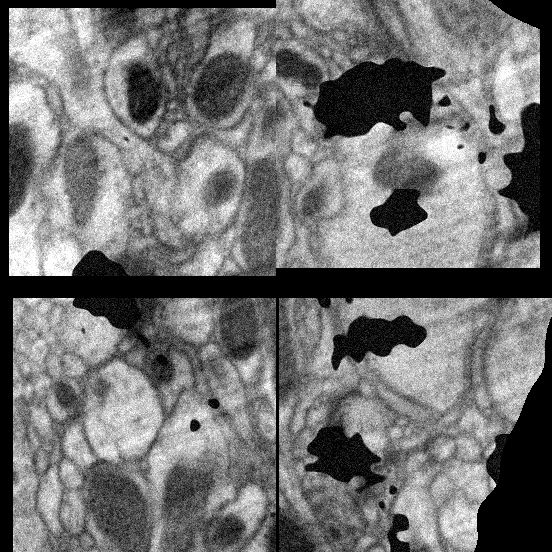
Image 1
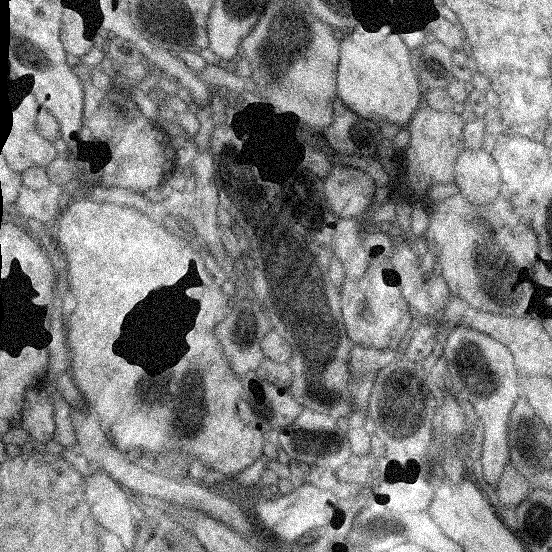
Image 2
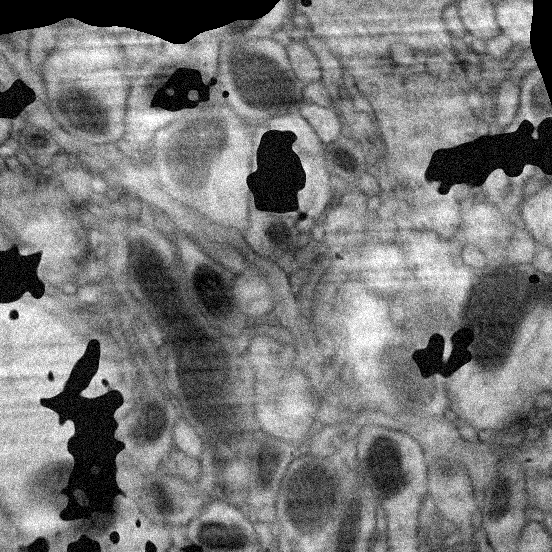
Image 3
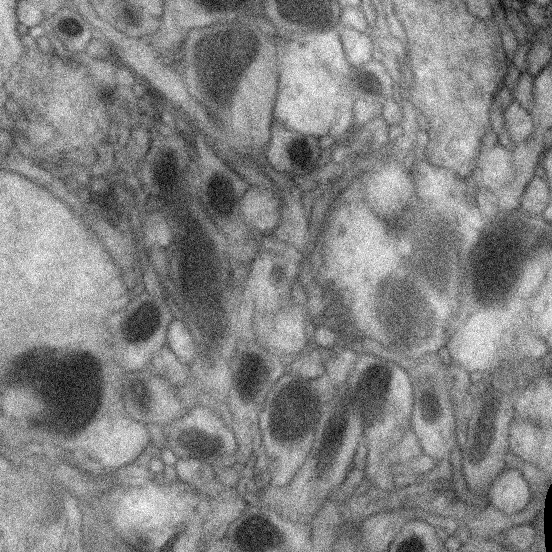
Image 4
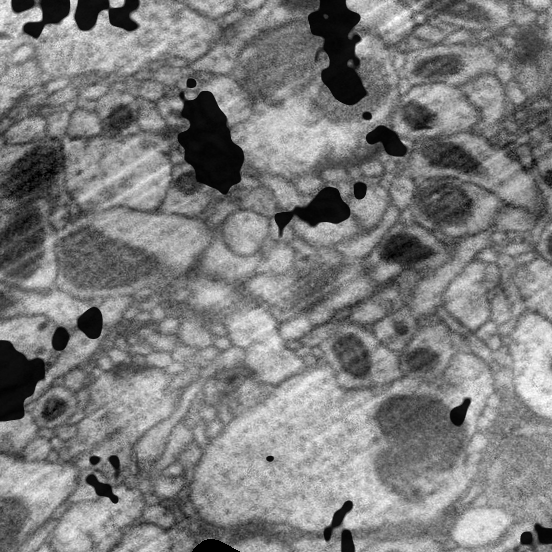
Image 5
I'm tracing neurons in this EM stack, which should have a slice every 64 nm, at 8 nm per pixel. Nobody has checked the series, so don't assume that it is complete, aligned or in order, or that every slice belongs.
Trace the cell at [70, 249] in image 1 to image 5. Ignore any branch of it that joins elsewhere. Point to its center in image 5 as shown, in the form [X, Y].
[223, 101]

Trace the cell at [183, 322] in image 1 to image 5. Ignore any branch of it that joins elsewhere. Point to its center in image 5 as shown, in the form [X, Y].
[245, 232]

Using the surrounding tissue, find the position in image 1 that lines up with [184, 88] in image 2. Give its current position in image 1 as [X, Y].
[296, 476]

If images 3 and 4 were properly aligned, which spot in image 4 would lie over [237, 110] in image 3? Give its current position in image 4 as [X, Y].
[273, 22]

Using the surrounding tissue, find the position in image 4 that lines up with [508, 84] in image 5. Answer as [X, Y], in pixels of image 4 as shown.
[413, 469]

